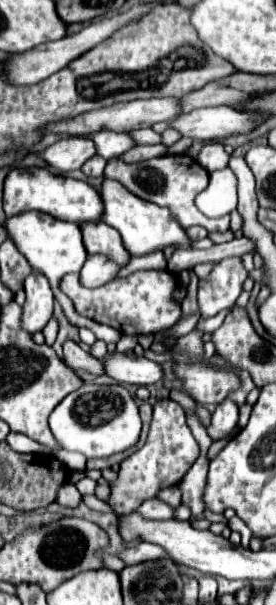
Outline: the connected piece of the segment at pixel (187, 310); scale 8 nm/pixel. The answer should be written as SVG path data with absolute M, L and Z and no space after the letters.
M188 269L190 274L190 283L186 288L186 297L181 304L182 318L193 315L199 311L197 302L197 290L199 279L193 269Z

